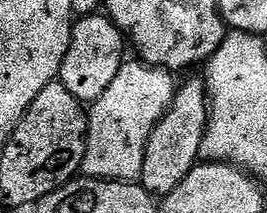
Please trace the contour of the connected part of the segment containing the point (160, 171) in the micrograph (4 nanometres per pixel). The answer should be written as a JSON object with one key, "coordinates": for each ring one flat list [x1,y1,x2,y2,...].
{"coordinates":[[205,80,186,81,183,85,181,82,174,94,174,104,152,131,148,147,144,151,140,183,147,191,155,195,171,193,194,170,194,166,199,164,207,112]]}

